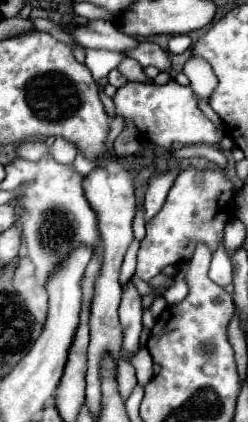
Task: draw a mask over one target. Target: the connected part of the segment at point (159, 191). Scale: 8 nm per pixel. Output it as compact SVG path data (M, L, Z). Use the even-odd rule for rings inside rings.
M159 173L155 175L151 181L149 181L149 189L147 189L147 195L145 195L145 221L149 221L161 207L163 207L163 201L167 197L167 191L171 189L173 181L175 181L177 173Z

